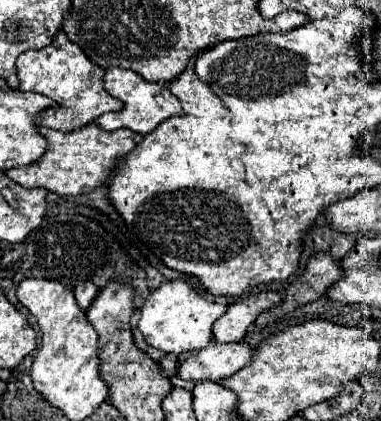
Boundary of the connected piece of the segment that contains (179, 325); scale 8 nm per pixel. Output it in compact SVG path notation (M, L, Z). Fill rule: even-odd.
M177 278L163 282L157 290L149 294L141 308L139 330L149 346L179 356L181 352L203 350L203 346L213 340L213 322L221 314L225 314L225 310L225 304L209 302L189 280Z

